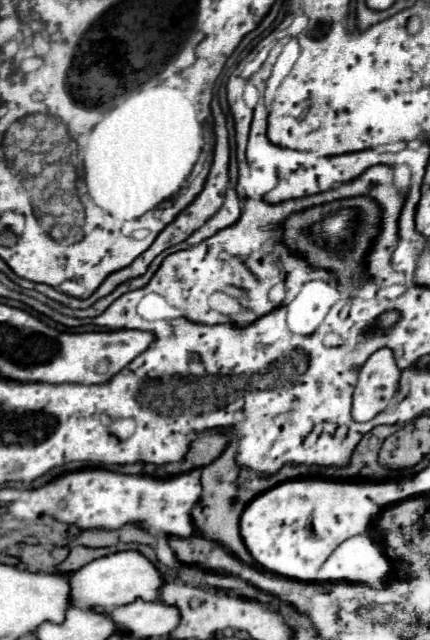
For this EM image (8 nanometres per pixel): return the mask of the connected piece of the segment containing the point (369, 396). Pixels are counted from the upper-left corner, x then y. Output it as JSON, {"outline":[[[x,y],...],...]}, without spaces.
{"outline":[[[382,348],[374,352],[360,368],[360,378],[352,394],[352,418],[356,422],[368,422],[380,414],[396,394],[398,382],[400,370],[394,362],[392,350]]]}

